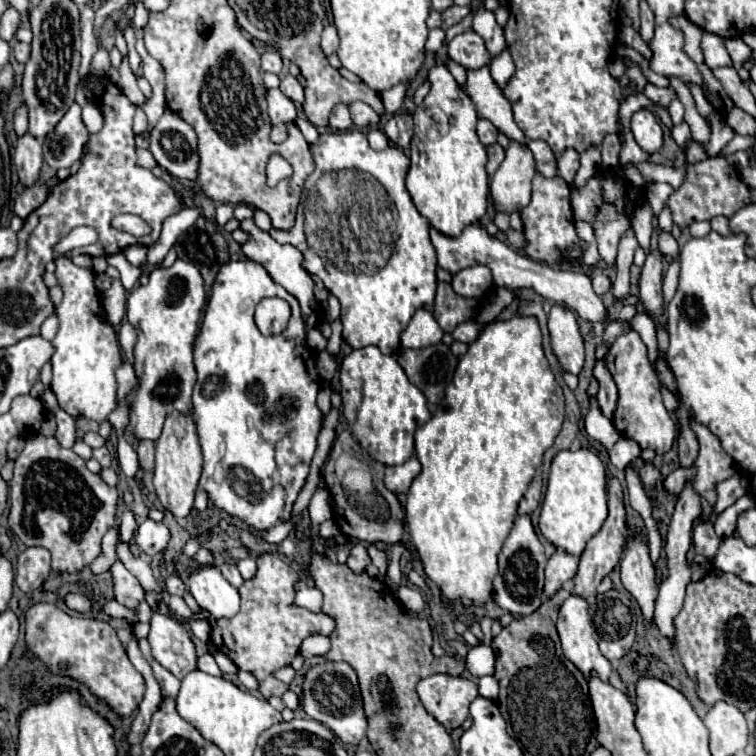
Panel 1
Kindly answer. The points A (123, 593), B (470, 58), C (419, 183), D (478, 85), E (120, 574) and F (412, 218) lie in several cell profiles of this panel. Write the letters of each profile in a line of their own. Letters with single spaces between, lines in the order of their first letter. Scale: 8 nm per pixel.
A E
B
C
D
F

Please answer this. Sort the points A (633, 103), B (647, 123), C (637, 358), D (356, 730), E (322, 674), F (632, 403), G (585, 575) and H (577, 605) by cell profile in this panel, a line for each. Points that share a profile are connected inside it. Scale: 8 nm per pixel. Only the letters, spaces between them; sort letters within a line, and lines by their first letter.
A
B
C F
D E
G
H

